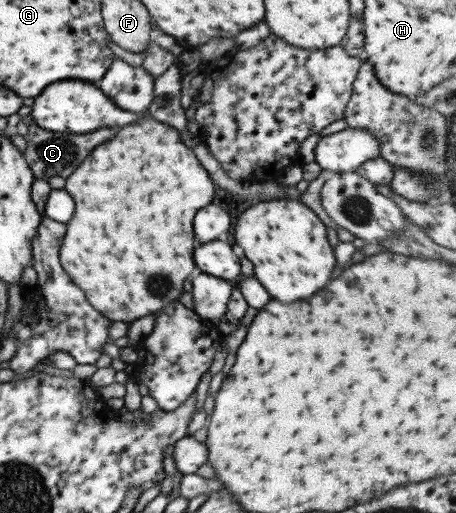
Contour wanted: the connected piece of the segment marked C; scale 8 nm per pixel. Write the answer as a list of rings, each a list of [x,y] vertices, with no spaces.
[[[27,120],[27,135],[25,136],[26,148],[23,153],[24,159],[27,161],[34,178],[46,180],[52,176],[60,176],[61,178],[67,178],[77,165],[87,154],[93,146],[105,142],[109,136],[113,136],[117,132],[117,128],[111,128],[111,134],[109,134],[109,128],[99,128],[97,132],[91,132],[91,134],[69,134],[61,132],[51,132],[39,128],[34,122]]]

